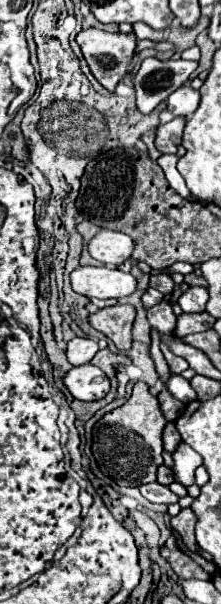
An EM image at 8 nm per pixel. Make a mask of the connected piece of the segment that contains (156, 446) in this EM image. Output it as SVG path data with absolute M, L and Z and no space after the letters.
M136 382L132 396L116 410L104 414L92 430L92 454L100 472L112 478L118 486L142 486L156 480L156 470L162 464L162 430L166 418L160 412L156 396L150 394L146 382Z

